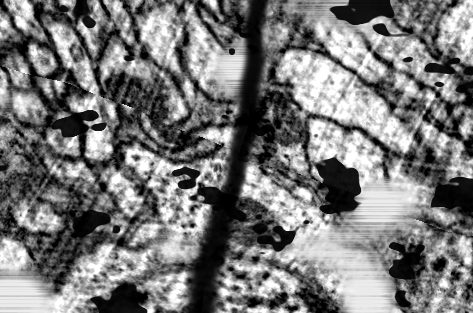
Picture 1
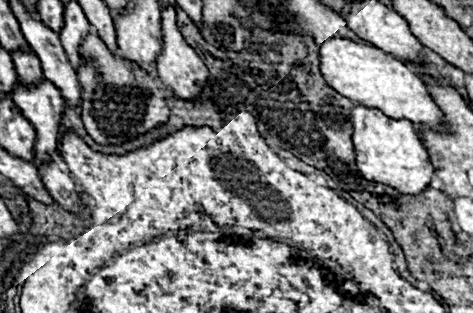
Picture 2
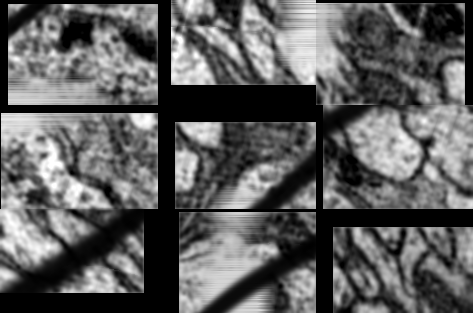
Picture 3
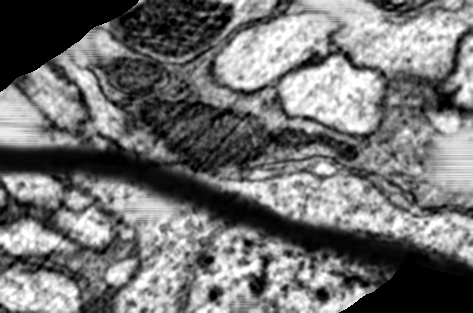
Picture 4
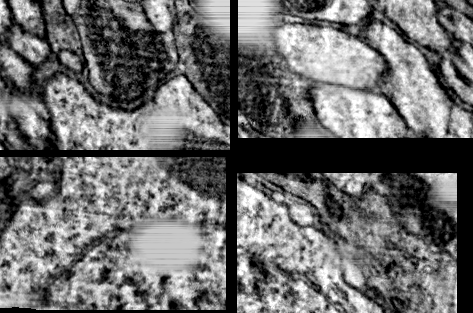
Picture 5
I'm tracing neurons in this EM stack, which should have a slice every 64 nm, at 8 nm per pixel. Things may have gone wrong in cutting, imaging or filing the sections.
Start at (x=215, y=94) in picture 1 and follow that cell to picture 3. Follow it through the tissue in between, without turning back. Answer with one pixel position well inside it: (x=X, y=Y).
(x=326, y=58)

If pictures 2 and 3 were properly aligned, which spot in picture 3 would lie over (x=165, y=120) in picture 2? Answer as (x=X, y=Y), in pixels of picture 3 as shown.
(x=198, y=234)

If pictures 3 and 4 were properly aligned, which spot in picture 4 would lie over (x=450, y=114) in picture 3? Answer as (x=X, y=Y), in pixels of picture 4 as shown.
(x=386, y=28)

